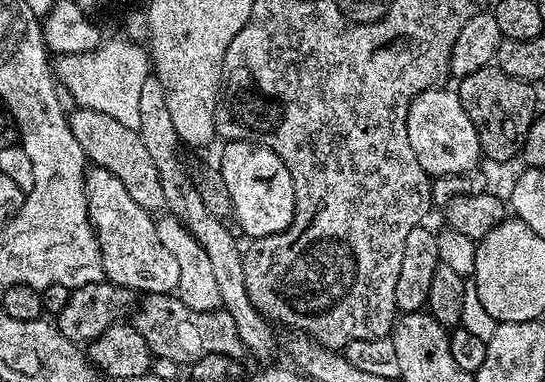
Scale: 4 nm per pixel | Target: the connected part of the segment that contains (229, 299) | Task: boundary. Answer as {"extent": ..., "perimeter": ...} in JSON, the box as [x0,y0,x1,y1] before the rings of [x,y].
{"extent":[137,76,275,363],"perimeter":[[[156,76],[144,79],[140,86],[140,123],[137,131],[144,139],[144,147],[152,154],[152,160],[156,162],[156,172],[160,175],[160,187],[164,187],[164,199],[166,209],[177,218],[185,229],[204,247],[208,259],[212,262],[212,268],[216,275],[216,283],[220,286],[221,308],[225,309],[228,315],[232,315],[236,323],[240,339],[247,354],[255,357],[258,363],[266,363],[274,353],[275,330],[265,317],[259,313],[256,306],[250,302],[248,291],[244,287],[244,267],[242,266],[243,250],[238,249],[238,241],[230,234],[230,225],[227,222],[216,219],[208,206],[200,199],[200,191],[196,191],[194,178],[182,166],[178,158],[177,149],[180,149],[180,142],[176,135],[176,127],[172,127],[172,115],[168,115],[168,99],[164,99],[164,83]]]}

